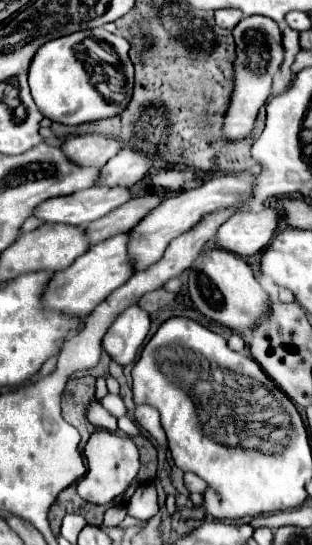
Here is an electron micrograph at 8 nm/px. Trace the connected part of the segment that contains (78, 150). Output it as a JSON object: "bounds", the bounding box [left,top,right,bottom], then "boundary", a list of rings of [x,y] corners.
{"bounds":[62,135,120,167],"boundary":[[[84,135],[70,137],[62,145],[62,153],[78,167],[102,167],[110,157],[120,151],[120,143],[116,139],[106,139],[100,135]]]}

